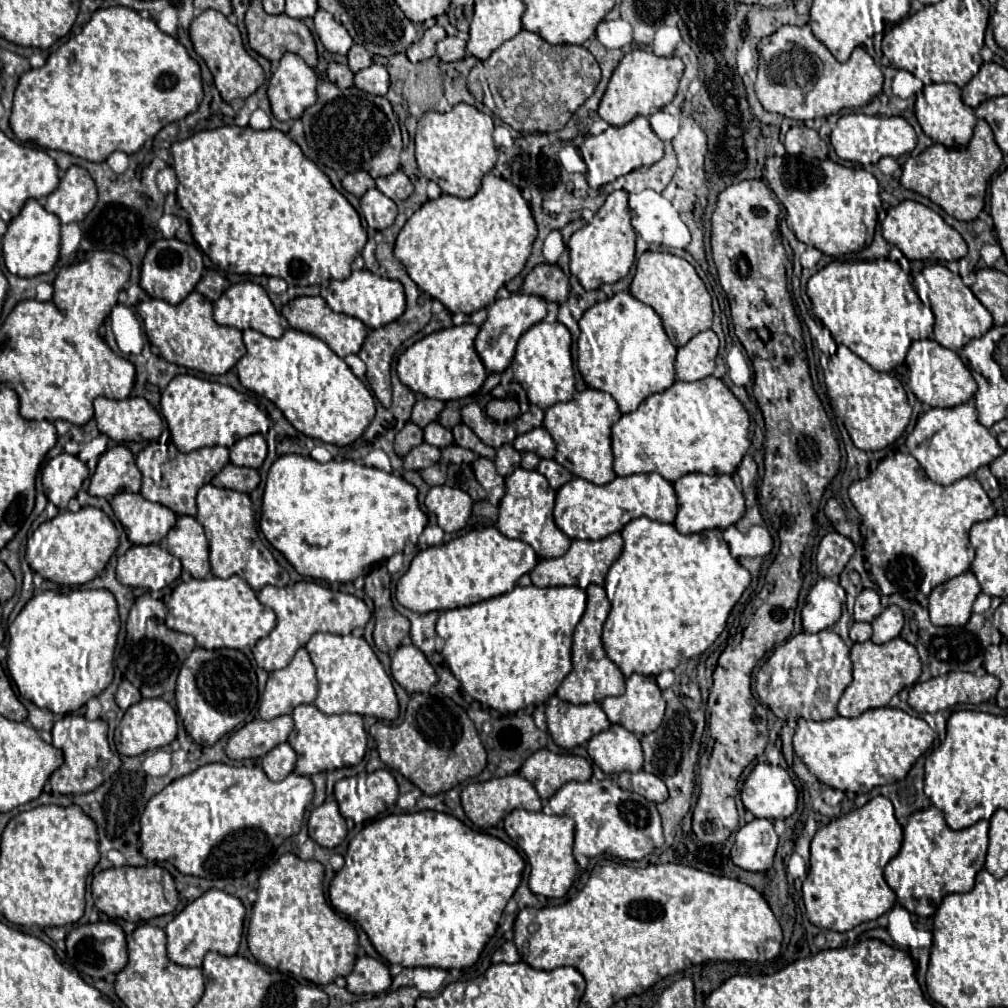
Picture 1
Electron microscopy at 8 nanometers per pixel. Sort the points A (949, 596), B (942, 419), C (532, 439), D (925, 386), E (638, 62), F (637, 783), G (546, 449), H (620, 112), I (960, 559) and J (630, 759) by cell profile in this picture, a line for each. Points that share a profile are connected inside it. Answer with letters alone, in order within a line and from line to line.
A
B
C G
D
E H
F
I
J

